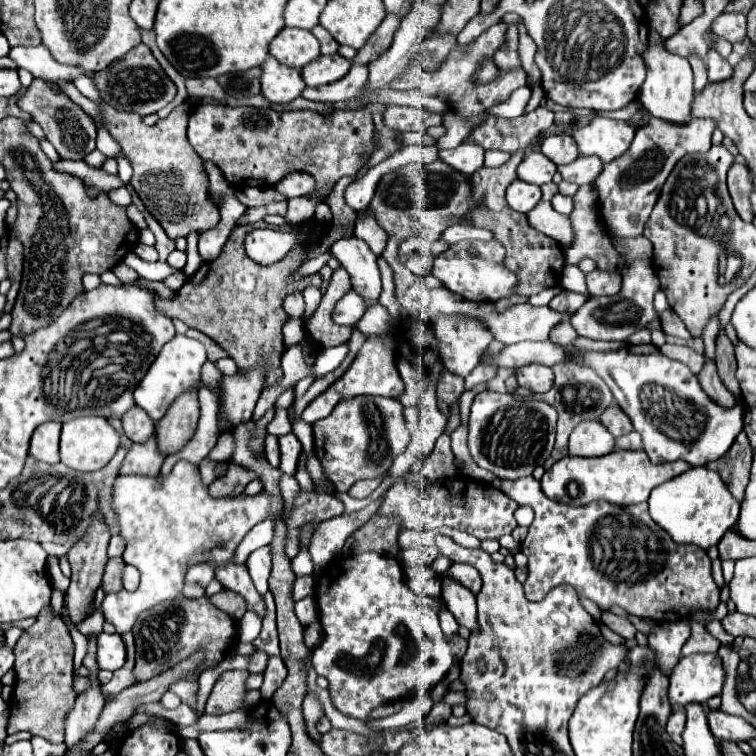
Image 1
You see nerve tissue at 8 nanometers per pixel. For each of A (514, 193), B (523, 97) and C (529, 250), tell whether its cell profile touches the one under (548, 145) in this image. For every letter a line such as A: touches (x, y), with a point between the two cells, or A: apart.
A: apart
B: apart
C: apart

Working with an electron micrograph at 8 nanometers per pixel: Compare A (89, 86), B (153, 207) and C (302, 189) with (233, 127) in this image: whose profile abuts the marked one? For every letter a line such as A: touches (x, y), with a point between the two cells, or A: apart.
A: apart
B: touches (187, 136)
C: touches (304, 172)

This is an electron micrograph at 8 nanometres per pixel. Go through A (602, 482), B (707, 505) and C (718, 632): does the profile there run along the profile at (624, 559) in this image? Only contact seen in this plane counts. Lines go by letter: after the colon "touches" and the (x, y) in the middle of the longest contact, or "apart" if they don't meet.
A: touches (588, 503)
B: touches (668, 532)
C: touches (711, 635)

